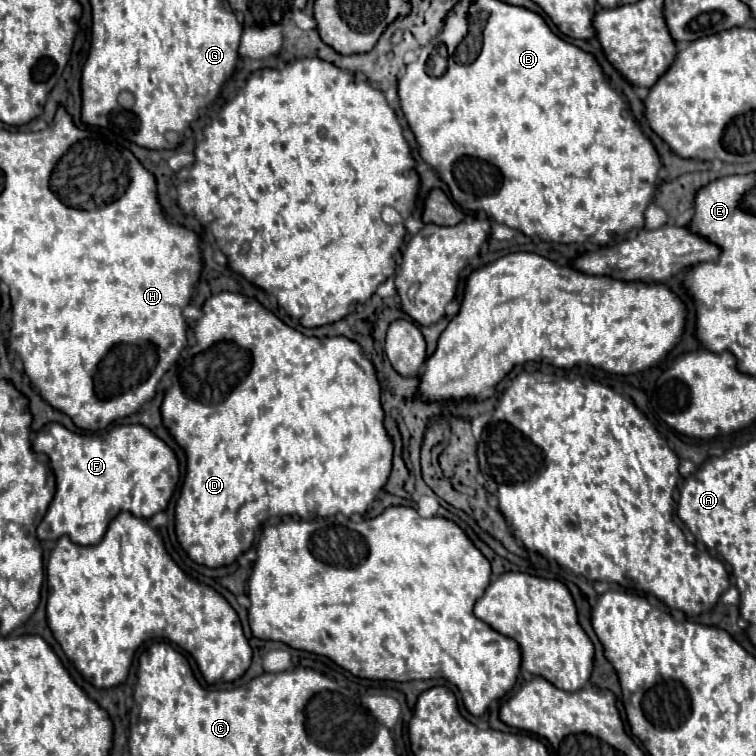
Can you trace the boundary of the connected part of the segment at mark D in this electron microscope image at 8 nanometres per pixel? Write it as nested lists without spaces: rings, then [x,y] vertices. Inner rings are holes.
[[[217,293],[209,297],[203,305],[203,317],[195,325],[195,337],[197,345],[187,347],[181,353],[181,359],[171,367],[171,387],[165,393],[161,415],[163,423],[175,437],[175,441],[185,449],[187,453],[187,475],[181,487],[181,497],[177,501],[175,509],[175,533],[181,543],[181,547],[187,551],[187,555],[203,563],[207,567],[221,567],[231,565],[241,553],[245,553],[255,539],[255,529],[261,527],[261,523],[267,517],[283,517],[283,515],[297,515],[301,519],[313,519],[313,517],[329,517],[335,513],[343,515],[365,515],[377,493],[383,489],[383,485],[389,479],[391,467],[393,467],[393,441],[389,433],[385,431],[385,411],[381,407],[381,385],[377,381],[375,367],[371,359],[365,357],[363,349],[357,341],[351,341],[347,337],[307,337],[301,331],[285,325],[277,315],[273,315],[269,309],[265,309],[257,299],[241,295],[241,293]]]

